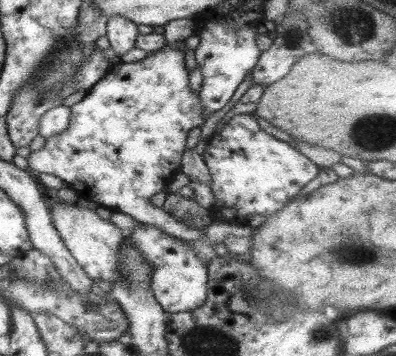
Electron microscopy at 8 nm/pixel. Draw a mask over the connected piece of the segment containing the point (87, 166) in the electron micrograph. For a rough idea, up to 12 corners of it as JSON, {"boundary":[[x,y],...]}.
{"boundary":[[176,44],[119,62],[29,171],[186,241],[150,204],[204,123]]}

